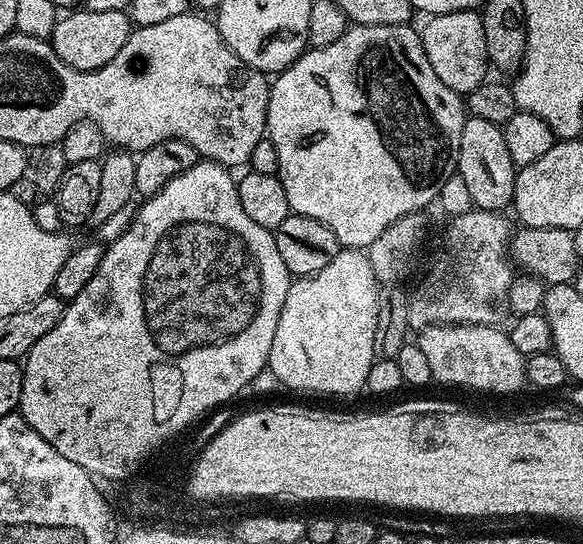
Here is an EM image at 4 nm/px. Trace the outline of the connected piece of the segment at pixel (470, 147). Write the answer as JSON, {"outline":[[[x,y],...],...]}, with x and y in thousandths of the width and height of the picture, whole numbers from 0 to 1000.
{"outline":[[[798,213],[782,307],[786,333],[789,325],[804,366],[810,368],[808,375],[815,382],[864,388],[864,382],[878,377],[889,307],[875,292],[875,278],[868,272],[864,239],[859,232],[834,226],[834,219]]]}

